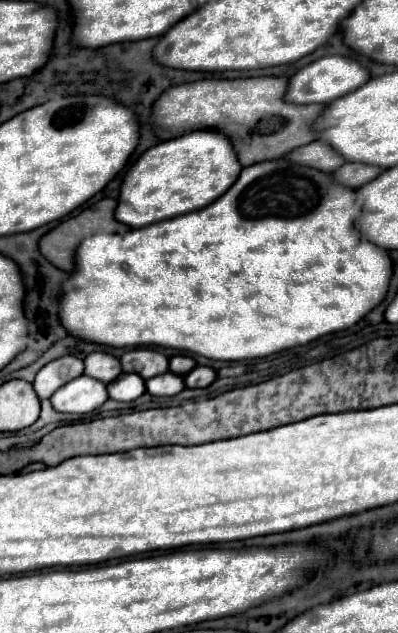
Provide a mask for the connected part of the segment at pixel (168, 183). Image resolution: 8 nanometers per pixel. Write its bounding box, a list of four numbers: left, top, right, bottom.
[115,131,241,227]

